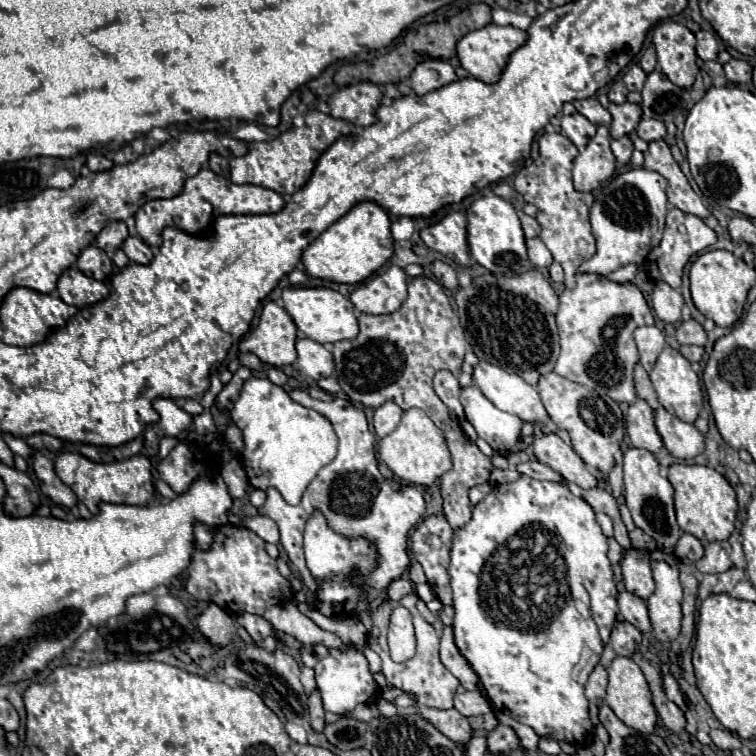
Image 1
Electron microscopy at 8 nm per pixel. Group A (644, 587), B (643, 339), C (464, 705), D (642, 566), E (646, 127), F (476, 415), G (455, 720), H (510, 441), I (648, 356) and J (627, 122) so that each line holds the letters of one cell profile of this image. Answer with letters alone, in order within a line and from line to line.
A D
B I
C
E
F H
G
J

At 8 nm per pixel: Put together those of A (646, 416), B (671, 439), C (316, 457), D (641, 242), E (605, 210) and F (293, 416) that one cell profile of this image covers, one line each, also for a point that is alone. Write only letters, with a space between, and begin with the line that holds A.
A
B
C F
D E

